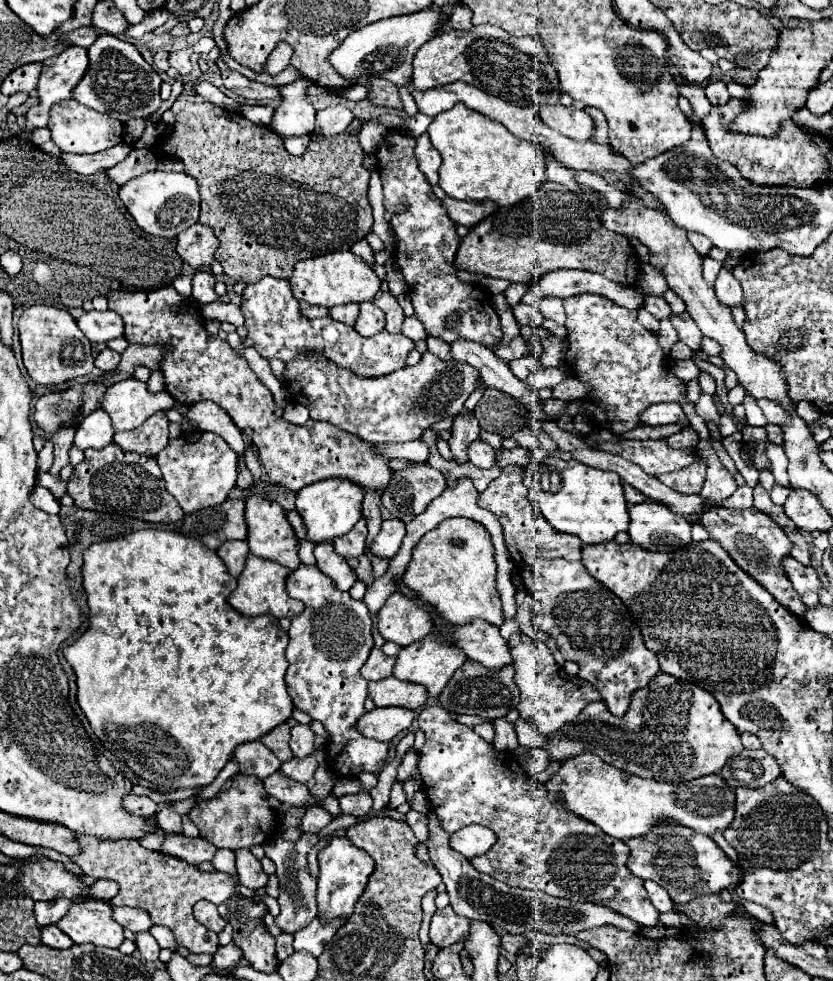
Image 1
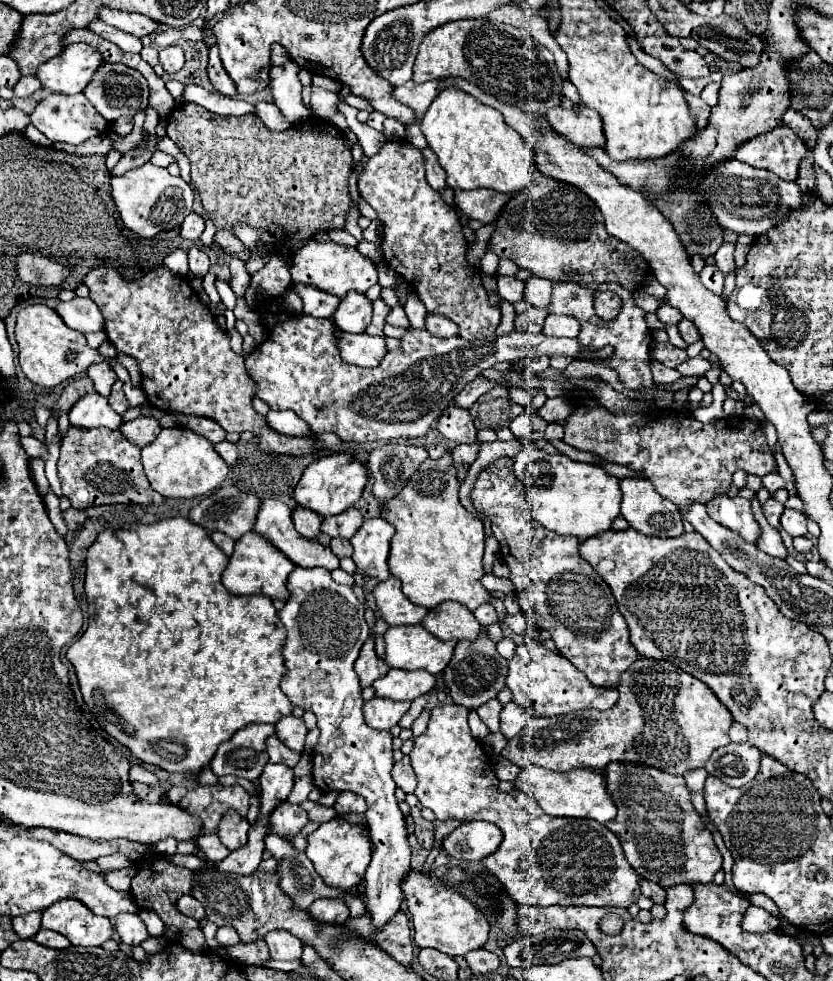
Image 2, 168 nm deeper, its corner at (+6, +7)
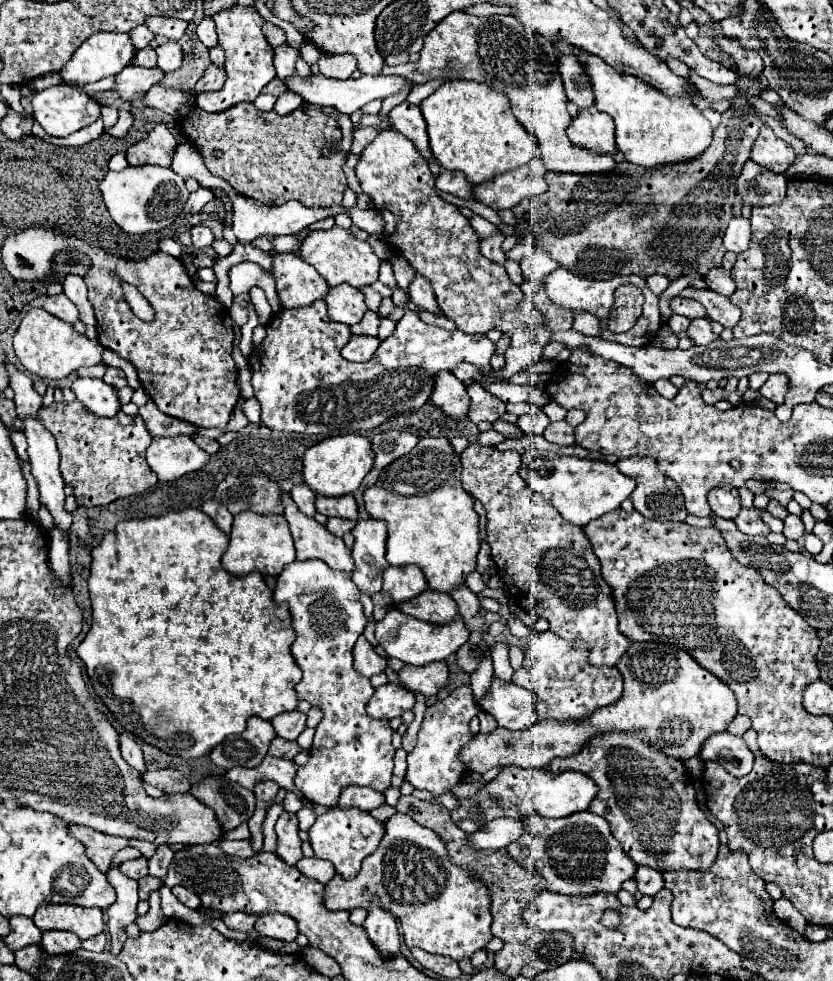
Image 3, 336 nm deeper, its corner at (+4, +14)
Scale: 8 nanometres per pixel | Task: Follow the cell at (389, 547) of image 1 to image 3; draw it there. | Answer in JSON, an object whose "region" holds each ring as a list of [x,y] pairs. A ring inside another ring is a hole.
{"region":[[[376,519],[358,521],[352,533],[356,537],[354,547],[352,547],[356,571],[352,573],[352,579],[362,593],[372,597],[374,593],[382,591],[382,573],[388,567],[386,523],[376,521]]]}

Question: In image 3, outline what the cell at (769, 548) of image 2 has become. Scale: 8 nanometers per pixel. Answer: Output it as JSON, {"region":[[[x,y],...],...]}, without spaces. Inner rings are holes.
{"region":[[[756,507],[750,509],[742,509],[738,513],[738,517],[734,519],[734,523],[738,525],[738,529],[746,535],[766,535],[770,529],[768,525],[760,519],[760,511]]]}

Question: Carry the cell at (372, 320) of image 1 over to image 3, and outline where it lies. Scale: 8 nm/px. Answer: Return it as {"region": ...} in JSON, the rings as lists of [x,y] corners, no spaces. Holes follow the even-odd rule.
{"region":[[[352,285],[332,287],[324,301],[326,301],[326,307],[328,307],[328,317],[332,321],[344,323],[344,325],[360,323],[364,313],[368,311],[362,291],[352,287]]]}

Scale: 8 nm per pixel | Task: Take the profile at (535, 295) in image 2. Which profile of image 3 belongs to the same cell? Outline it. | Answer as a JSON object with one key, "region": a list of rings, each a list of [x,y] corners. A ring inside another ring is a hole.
{"region":[[[532,249],[524,255],[524,259],[520,261],[520,267],[524,271],[524,277],[528,279],[536,279],[542,281],[550,271],[554,271],[558,265],[556,261],[552,261],[552,257],[548,257],[548,253],[544,253],[542,249]]]}

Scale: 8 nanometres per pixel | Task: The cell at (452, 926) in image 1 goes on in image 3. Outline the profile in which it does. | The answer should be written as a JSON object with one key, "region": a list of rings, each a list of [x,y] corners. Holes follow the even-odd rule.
{"region":[[[394,813],[384,823],[384,829],[386,833],[378,849],[362,861],[362,869],[354,879],[334,875],[326,885],[326,909],[370,909],[370,903],[376,899],[382,909],[398,917],[404,943],[410,949],[420,947],[432,955],[452,957],[454,961],[470,959],[474,951],[484,949],[492,939],[492,899],[488,887],[480,883],[480,877],[450,863],[446,843],[434,831],[418,825],[412,817]]]}

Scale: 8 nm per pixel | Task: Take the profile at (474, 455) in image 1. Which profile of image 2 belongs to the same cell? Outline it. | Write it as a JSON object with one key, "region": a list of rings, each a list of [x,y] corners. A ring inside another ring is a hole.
{"region":[[[450,406],[438,420],[438,430],[448,440],[454,440],[456,444],[474,444],[478,442],[478,430],[474,428],[474,422],[468,414],[468,410]]]}

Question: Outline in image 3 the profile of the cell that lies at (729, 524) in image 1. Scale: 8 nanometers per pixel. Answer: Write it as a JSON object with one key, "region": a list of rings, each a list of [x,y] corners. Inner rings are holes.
{"region":[[[716,485],[708,493],[708,505],[712,509],[712,515],[718,515],[722,519],[734,519],[740,513],[738,489],[732,485]]]}

